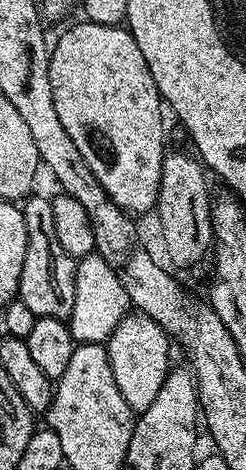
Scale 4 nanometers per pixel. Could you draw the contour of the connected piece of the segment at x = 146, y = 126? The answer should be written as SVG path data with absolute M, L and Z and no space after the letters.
M79 20L71 30L62 30L50 52L50 79L60 124L80 148L80 156L88 160L104 192L131 216L153 211L158 205L162 160L168 153L162 135L164 103L129 29Z

